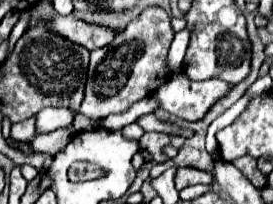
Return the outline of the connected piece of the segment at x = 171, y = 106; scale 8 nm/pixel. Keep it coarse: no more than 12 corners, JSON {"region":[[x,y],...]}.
{"region":[[176,73],[152,97],[164,111],[198,121],[230,85]]}

